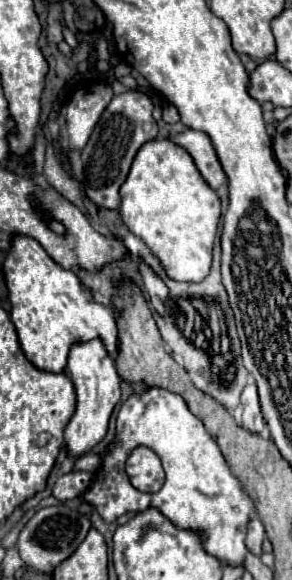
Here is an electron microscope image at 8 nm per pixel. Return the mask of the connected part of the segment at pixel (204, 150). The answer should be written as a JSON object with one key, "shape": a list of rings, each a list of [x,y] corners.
{"shape":[[[185,130],[181,134],[169,134],[167,138],[189,152],[189,156],[193,158],[195,166],[199,168],[203,180],[213,190],[227,184],[227,176],[225,176],[225,172],[223,172],[223,168],[221,168],[221,164],[217,160],[213,144],[211,144],[211,140],[209,140],[209,136],[205,132]]]}

